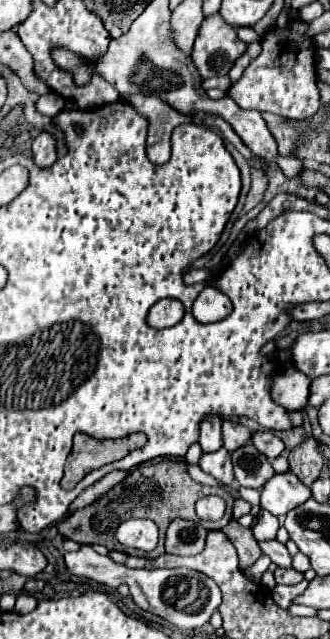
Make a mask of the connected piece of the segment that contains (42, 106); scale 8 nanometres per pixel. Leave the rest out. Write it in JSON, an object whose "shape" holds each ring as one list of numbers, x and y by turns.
{"shape":[[52,92,39,97,36,103,36,109,39,113,47,116,55,116,63,110,65,99]]}

